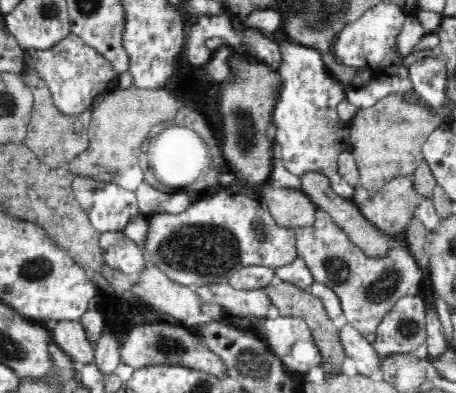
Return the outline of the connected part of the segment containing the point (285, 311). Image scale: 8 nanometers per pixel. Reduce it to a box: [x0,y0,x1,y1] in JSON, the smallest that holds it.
[263,282,346,373]

